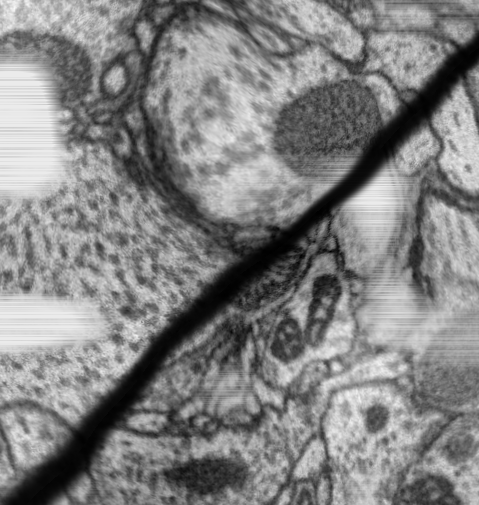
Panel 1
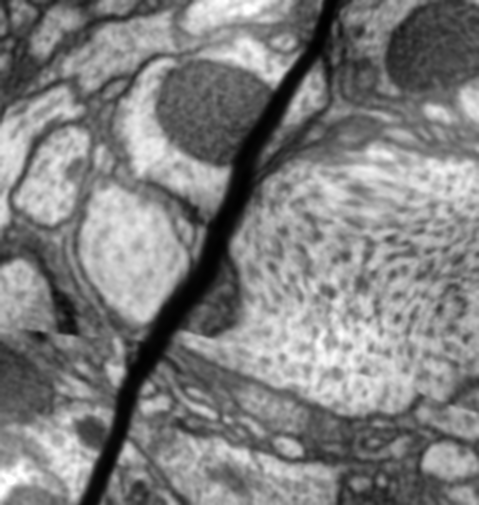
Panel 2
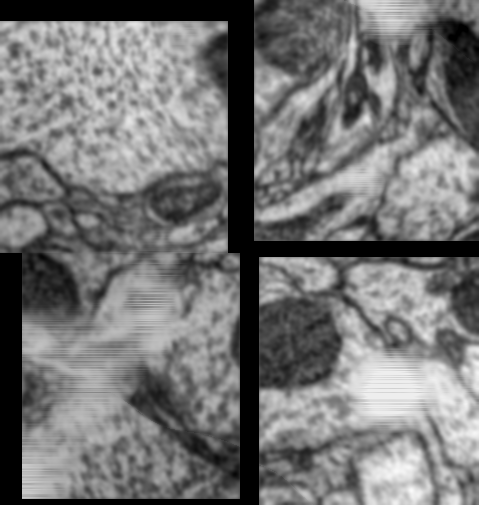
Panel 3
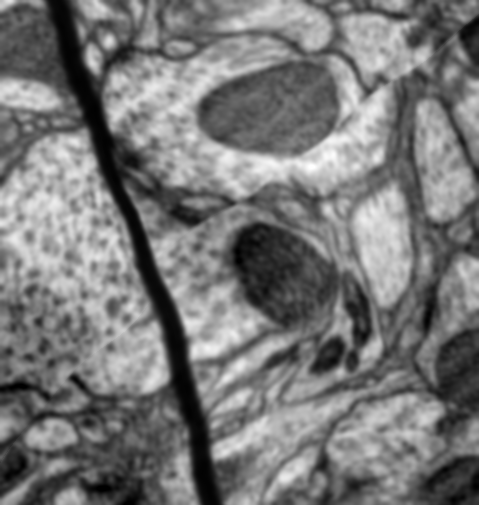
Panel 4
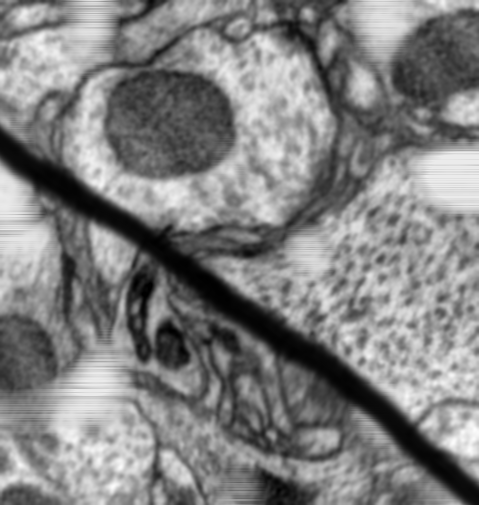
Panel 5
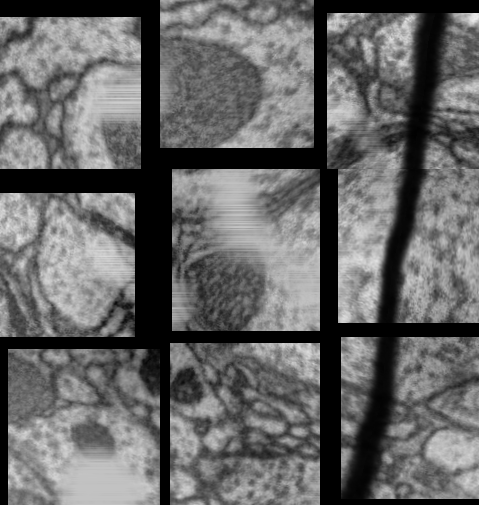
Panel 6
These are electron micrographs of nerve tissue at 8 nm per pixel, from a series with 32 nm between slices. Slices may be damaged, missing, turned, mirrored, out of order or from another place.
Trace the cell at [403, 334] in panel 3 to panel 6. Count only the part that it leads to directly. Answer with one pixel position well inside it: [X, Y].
[58, 90]

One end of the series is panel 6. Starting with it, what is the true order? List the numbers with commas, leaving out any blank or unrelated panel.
6, 2, 1, 5, 4, 3

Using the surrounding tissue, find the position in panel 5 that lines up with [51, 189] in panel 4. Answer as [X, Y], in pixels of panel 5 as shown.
[457, 216]

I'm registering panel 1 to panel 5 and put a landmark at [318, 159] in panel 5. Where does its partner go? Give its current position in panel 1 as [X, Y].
[161, 131]

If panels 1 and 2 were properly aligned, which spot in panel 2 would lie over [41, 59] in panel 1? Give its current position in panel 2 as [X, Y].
[435, 29]

